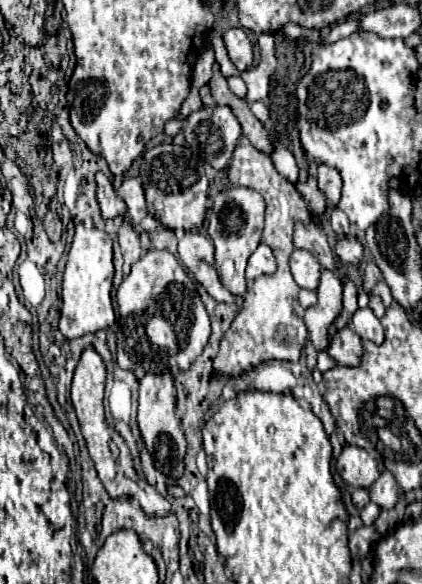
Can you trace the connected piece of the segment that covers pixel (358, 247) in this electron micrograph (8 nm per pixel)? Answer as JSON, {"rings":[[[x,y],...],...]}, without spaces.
{"rings":[[[340,240],[336,244],[336,254],[340,256],[342,262],[358,266],[364,260],[364,246],[360,240]]]}

